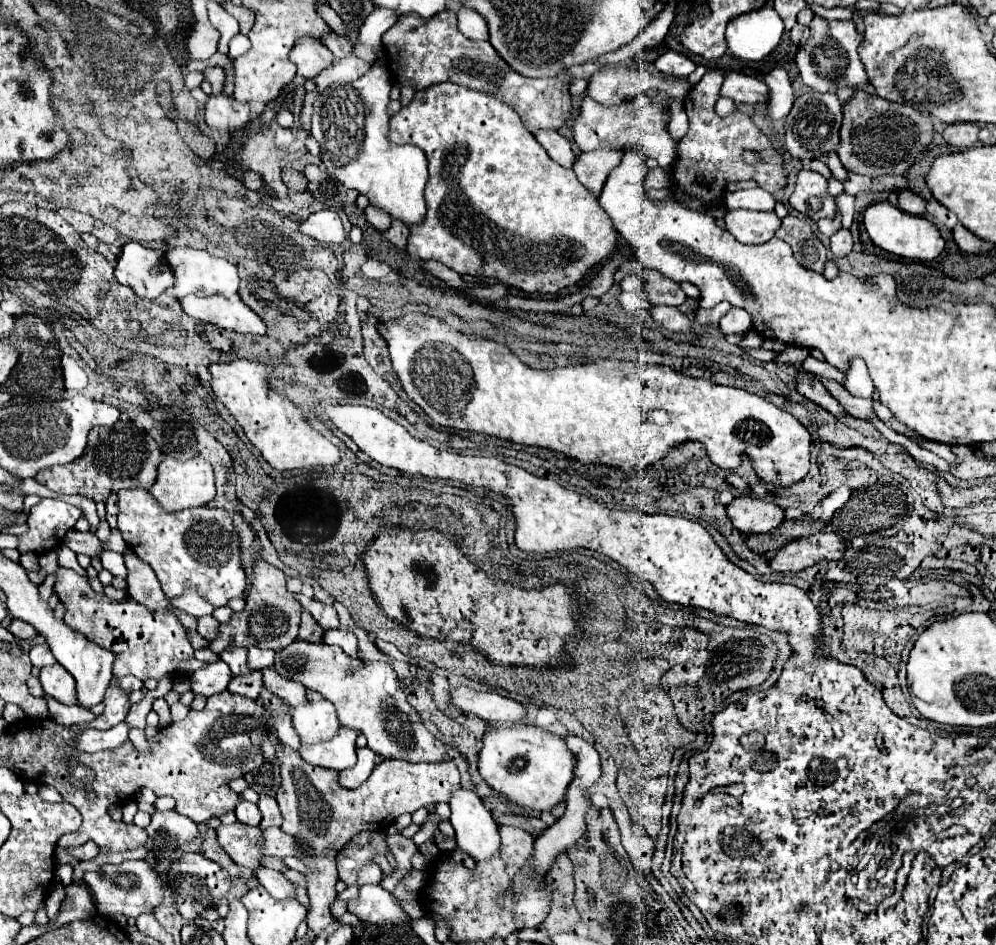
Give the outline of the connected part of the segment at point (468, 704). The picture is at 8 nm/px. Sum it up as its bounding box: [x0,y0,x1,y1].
[451,685,527,725]

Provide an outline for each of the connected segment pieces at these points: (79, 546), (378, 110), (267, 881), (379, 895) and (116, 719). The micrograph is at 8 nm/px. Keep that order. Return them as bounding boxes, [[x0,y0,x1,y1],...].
[[63,529,103,559],[311,59,427,227],[255,867,295,899],[349,885,409,925],[89,679,129,729]]

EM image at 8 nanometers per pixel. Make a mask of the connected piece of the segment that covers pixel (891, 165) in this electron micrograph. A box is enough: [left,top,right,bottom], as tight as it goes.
[837,93,931,177]

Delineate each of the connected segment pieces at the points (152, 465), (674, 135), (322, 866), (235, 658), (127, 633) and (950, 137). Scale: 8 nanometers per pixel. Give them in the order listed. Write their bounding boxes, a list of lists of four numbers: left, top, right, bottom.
[[35,419,161,503],[669,99,689,141],[277,745,459,927],[219,647,251,675],[55,567,193,681],[943,123,979,149]]

